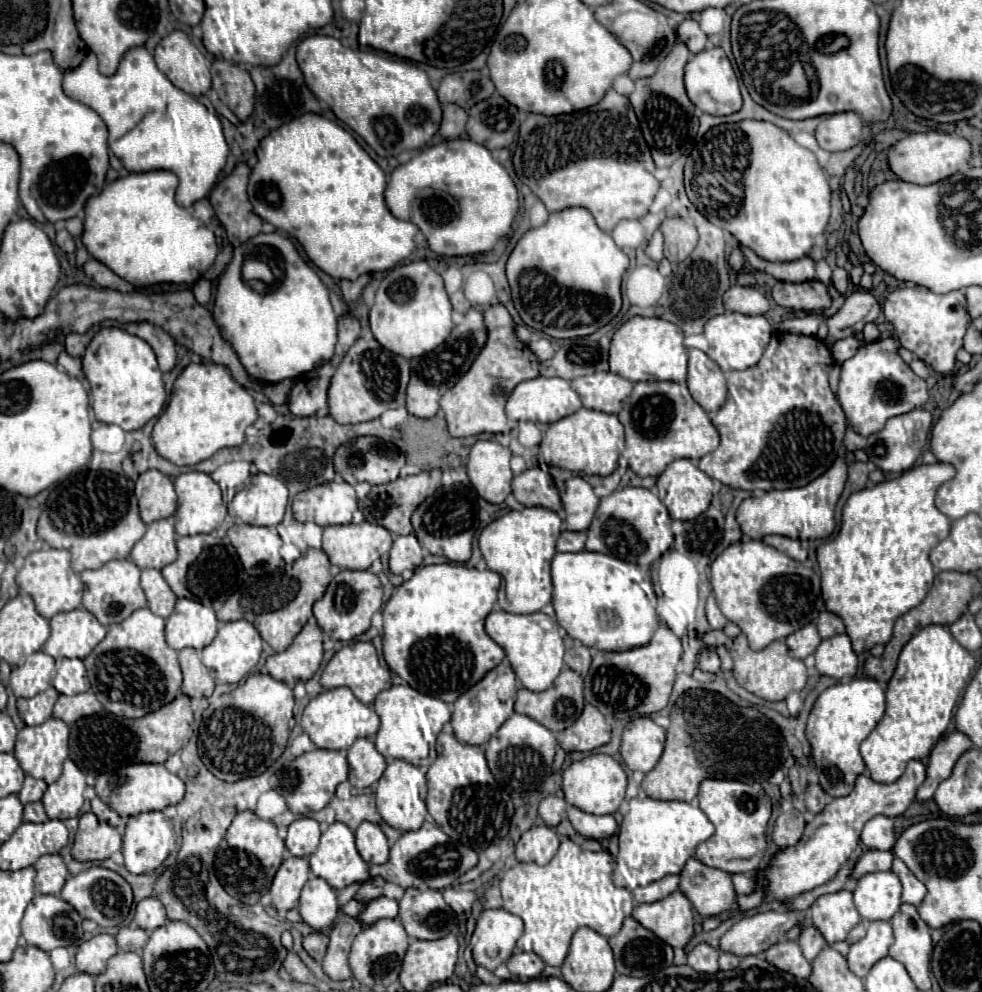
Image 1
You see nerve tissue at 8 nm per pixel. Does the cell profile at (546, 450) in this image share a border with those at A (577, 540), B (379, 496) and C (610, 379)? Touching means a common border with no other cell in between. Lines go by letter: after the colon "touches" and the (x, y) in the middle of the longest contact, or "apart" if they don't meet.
A: apart
B: apart
C: touches (599, 410)

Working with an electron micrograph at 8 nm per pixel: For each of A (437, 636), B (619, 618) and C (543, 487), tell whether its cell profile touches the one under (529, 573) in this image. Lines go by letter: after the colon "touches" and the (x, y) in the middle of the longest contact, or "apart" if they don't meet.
A: touches (495, 571)
B: touches (552, 589)
C: touches (544, 507)

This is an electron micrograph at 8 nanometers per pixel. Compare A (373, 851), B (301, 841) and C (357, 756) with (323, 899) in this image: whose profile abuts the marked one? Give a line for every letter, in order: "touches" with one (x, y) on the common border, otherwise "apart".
A: apart
B: apart
C: apart

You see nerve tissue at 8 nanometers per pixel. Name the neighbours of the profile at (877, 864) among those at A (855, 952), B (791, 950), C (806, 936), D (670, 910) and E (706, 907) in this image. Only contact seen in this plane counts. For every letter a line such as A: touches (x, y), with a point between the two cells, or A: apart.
A: apart
B: apart
C: apart
D: apart
E: apart

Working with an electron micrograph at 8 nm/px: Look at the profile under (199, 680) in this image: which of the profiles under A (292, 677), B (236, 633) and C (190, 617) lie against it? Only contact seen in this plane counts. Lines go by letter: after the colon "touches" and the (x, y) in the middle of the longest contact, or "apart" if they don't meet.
A: apart
B: touches (208, 670)
C: touches (188, 647)

